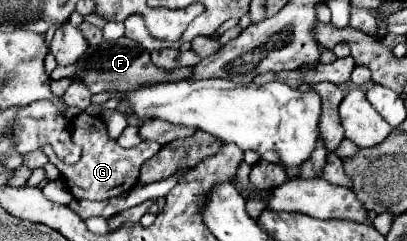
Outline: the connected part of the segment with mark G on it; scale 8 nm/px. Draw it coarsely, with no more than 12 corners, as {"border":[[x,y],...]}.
{"border":[[81,112],[67,166],[43,148],[81,200],[109,200],[135,186],[139,168],[161,148],[143,140],[121,148],[101,116]]}

